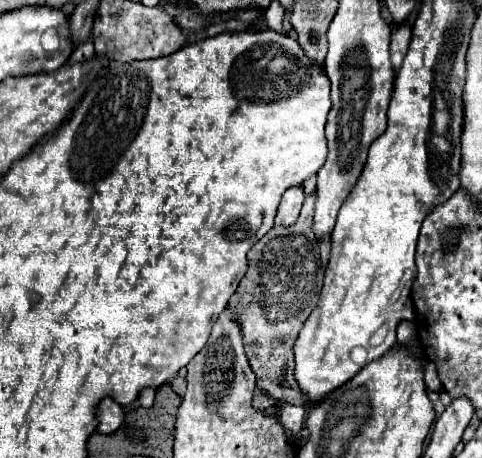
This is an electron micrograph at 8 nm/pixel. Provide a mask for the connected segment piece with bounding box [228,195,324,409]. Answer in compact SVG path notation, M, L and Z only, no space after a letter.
M314 195L306 197L304 207L300 211L298 221L292 227L272 227L256 247L248 253L248 271L244 279L240 281L236 293L232 295L228 309L238 317L246 357L250 361L250 367L256 373L256 395L254 405L258 409L270 409L276 403L298 403L308 405L308 395L298 387L294 377L294 343L298 339L300 329L304 327L304 321L312 313L312 309L318 303L324 271L320 265L320 253L318 253L318 241L312 235L312 215L314 215Z

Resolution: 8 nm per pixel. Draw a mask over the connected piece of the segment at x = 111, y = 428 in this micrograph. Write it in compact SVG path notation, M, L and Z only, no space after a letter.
M104 397L96 409L96 431L114 433L122 421L124 421L122 407L116 401L112 401L110 397Z

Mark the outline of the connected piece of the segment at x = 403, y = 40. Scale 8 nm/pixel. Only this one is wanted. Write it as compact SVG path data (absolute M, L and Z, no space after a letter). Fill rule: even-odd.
M398 25L398 27L394 27L392 43L390 43L390 55L392 55L392 67L394 67L394 73L400 71L402 61L404 61L404 57L406 57L406 53L408 53L410 35L412 35L412 29L410 29L408 25Z

